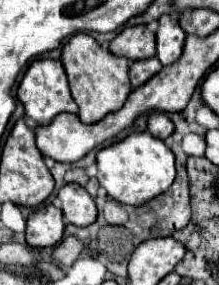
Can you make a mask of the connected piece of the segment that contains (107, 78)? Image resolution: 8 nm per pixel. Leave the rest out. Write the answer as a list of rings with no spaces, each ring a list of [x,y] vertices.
[[[77,33],[73,35],[67,45],[63,47],[61,55],[63,67],[69,77],[71,85],[71,95],[75,103],[79,105],[79,119],[87,125],[101,121],[105,115],[115,113],[123,107],[131,93],[131,83],[127,77],[129,71],[129,61],[123,57],[115,57],[109,51],[103,51],[101,45],[87,33]]]

